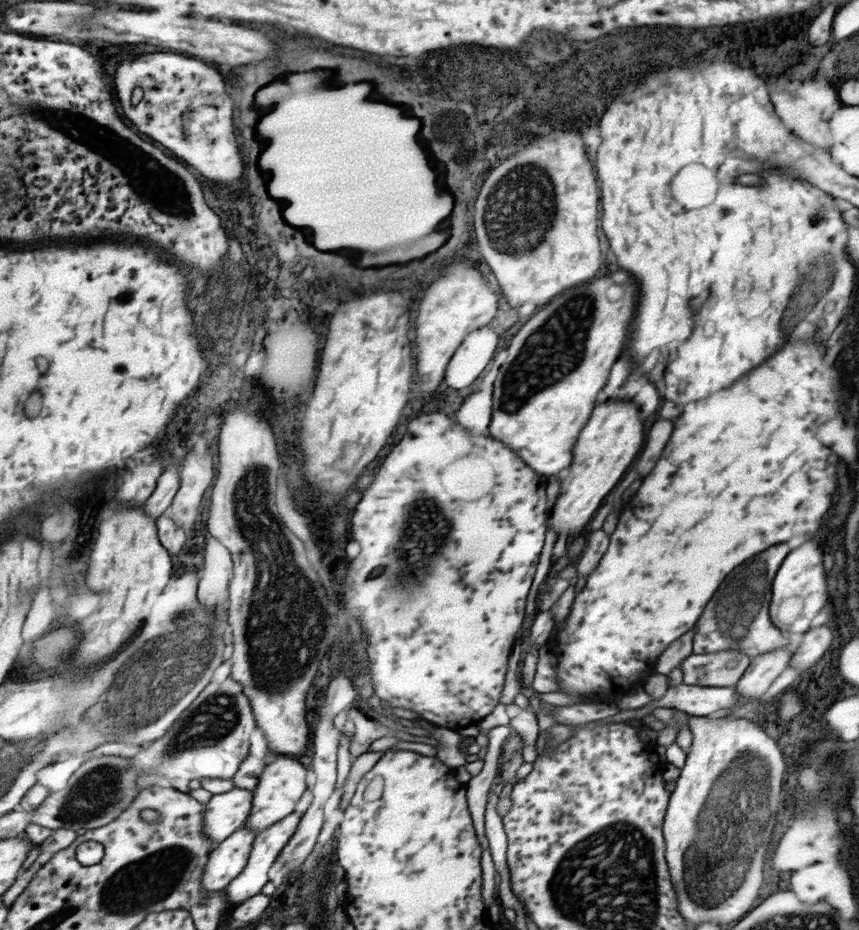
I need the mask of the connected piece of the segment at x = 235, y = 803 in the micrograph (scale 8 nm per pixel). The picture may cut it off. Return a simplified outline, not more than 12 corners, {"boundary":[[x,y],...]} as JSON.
{"boundary":[[233,787],[205,805],[205,834],[217,845],[252,816],[253,790]]}

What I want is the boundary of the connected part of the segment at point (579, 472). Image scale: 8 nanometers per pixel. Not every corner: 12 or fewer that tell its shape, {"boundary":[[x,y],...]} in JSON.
{"boundary":[[605,402],[580,432],[549,522],[581,532],[643,440],[639,412]]}

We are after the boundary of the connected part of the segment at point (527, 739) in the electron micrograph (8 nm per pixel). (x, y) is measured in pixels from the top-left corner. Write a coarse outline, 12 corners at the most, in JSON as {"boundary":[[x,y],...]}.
{"boundary":[[529,702],[508,726],[522,737],[523,763],[537,756],[535,740],[540,731]]}

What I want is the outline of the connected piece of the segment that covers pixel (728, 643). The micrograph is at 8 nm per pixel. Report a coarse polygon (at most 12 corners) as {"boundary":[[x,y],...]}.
{"boundary":[[785,542],[743,562],[705,606],[693,654],[791,644],[768,615]]}

